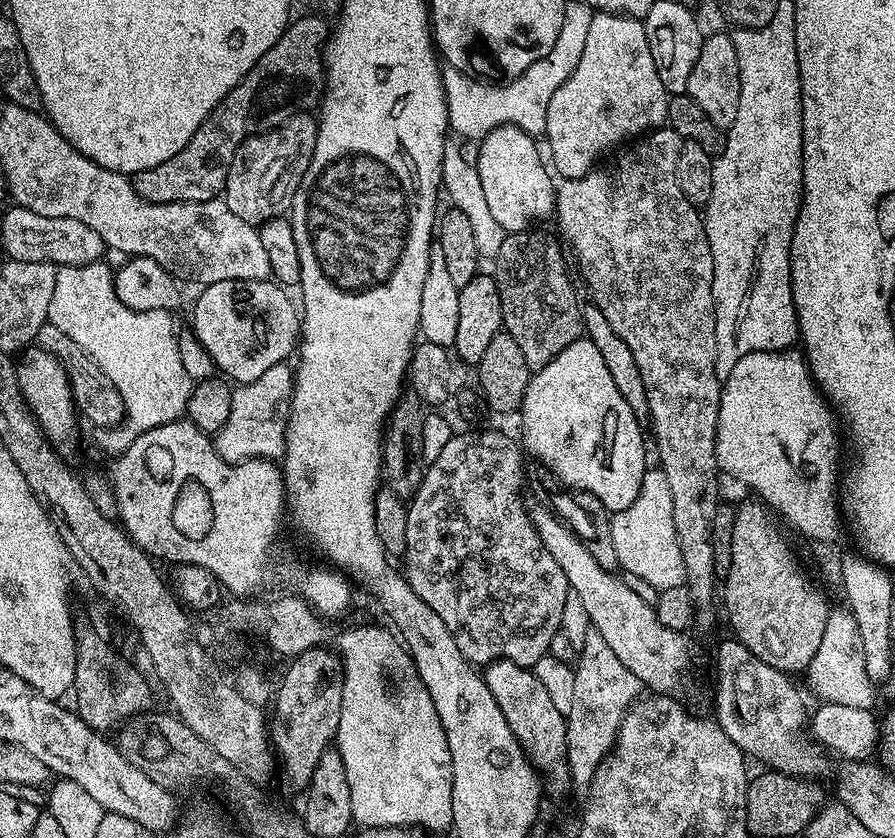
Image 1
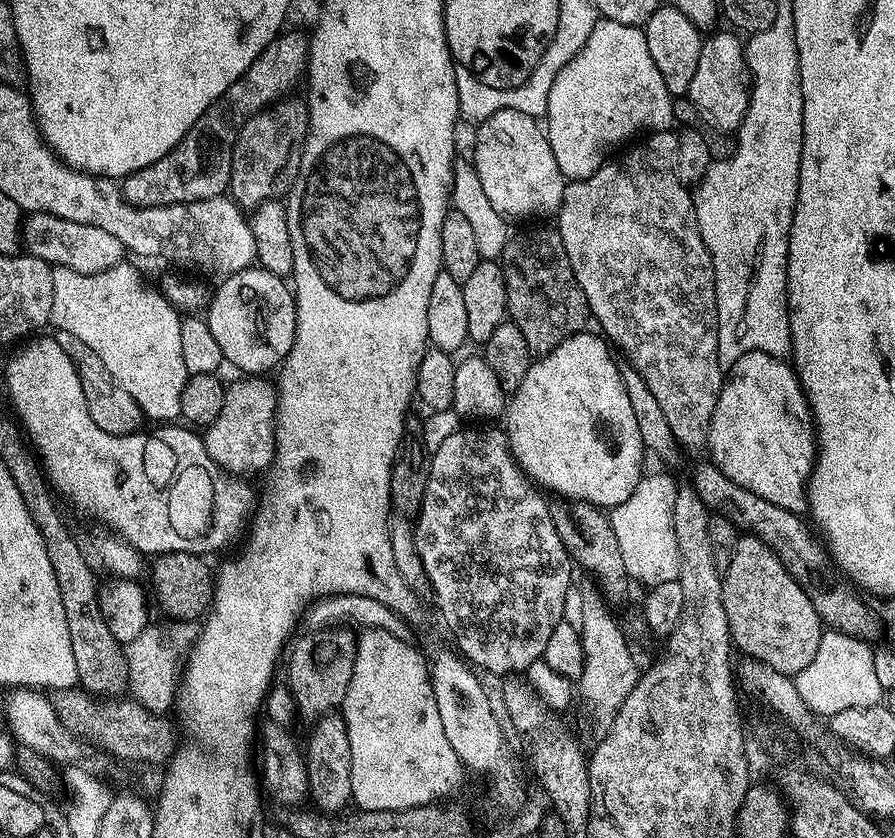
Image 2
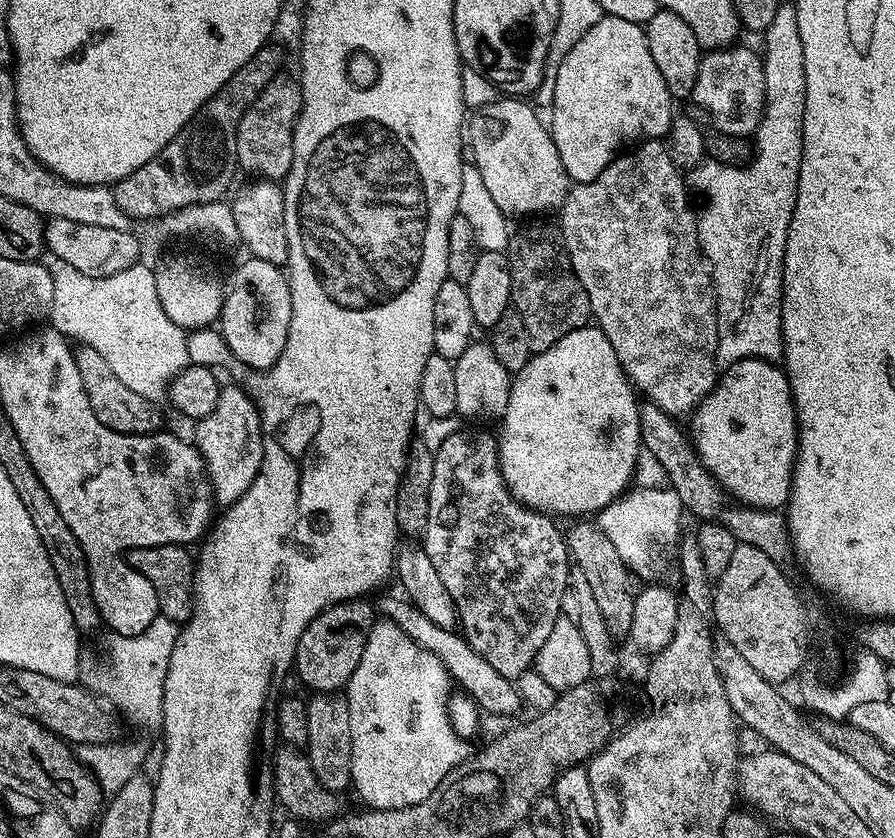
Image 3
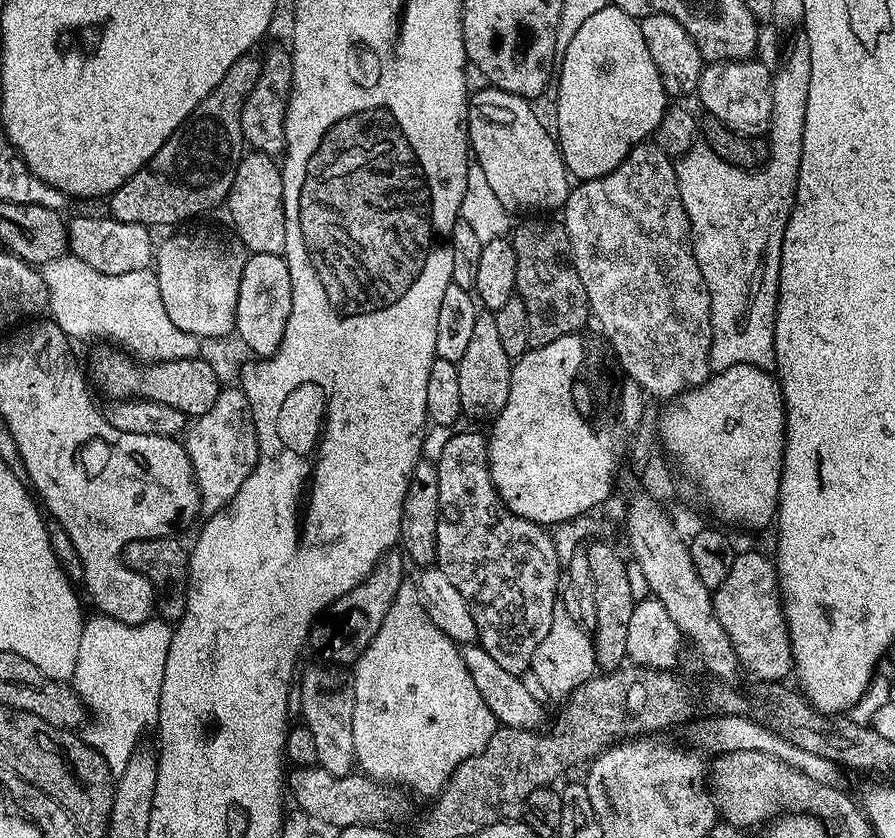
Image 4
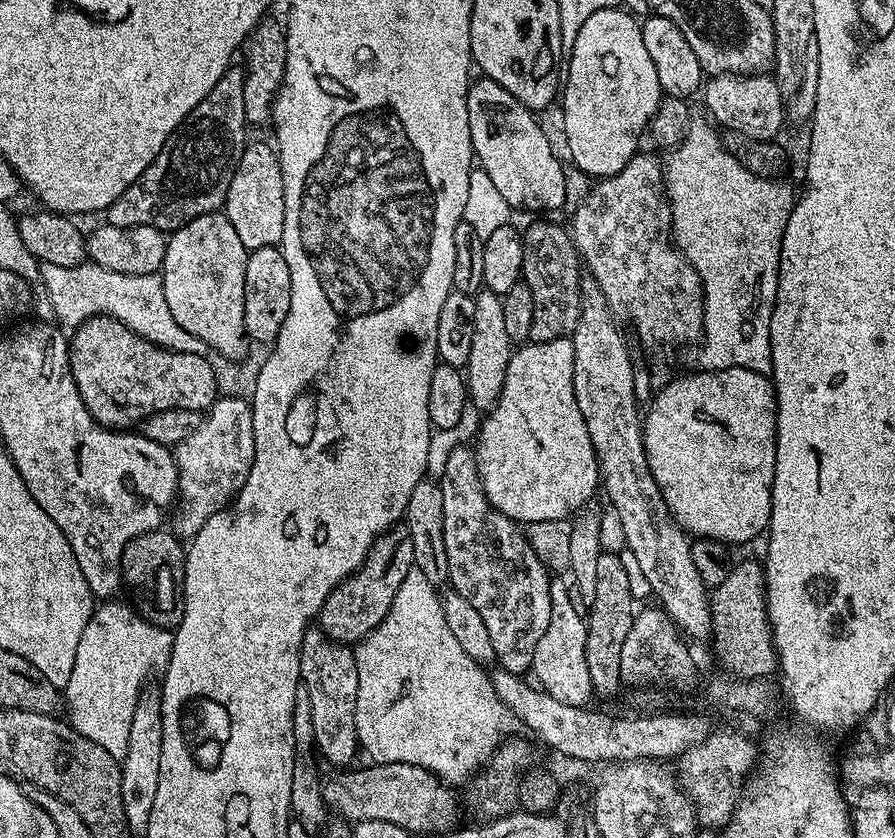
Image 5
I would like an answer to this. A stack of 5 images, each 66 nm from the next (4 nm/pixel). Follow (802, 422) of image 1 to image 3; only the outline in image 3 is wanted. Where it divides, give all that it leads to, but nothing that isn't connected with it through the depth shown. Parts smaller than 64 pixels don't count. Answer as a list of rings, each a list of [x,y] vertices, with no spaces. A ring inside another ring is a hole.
[[[740,360],[723,369],[716,387],[701,404],[696,405],[691,420],[690,439],[697,456],[706,470],[710,470],[712,477],[731,494],[733,501],[748,504],[752,508],[773,510],[783,509],[787,505],[788,495],[792,493],[800,425],[796,422],[796,407],[783,367],[771,360]]]

